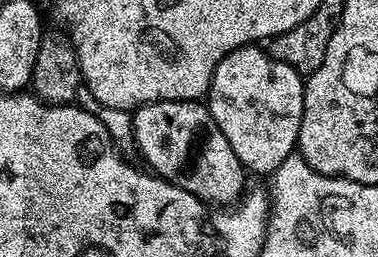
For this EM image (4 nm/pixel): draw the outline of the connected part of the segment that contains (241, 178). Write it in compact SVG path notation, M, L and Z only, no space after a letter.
M202 101L150 102L138 106L131 114L131 133L134 145L139 145L148 162L146 165L158 177L177 188L185 188L185 192L197 196L204 204L227 208L243 197L248 171L237 160L237 152L233 152Z

